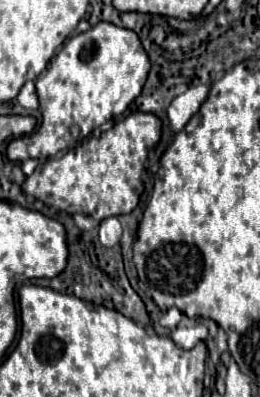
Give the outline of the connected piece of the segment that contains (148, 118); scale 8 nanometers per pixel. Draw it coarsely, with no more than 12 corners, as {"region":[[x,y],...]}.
{"region":[[132,113],[40,163],[22,191],[70,215],[130,213],[160,119]]}

